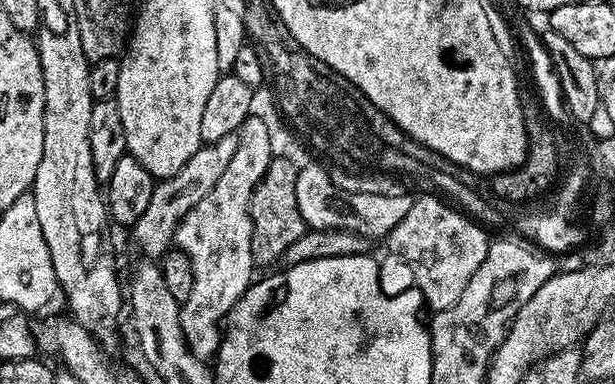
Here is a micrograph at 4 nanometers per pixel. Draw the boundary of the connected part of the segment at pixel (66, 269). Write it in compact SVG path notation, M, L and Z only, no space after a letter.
M46 114L43 125L43 161L35 173L31 194L35 201L35 213L39 213L39 229L43 229L43 241L47 241L47 253L51 253L51 265L55 265L55 277L60 294L69 302L68 314L87 333L96 337L106 349L117 343L117 318L123 315L123 285L117 281L117 267L113 264L113 251L105 236L105 226L111 220L105 210L102 188L91 165L91 141L87 141L88 114Z

